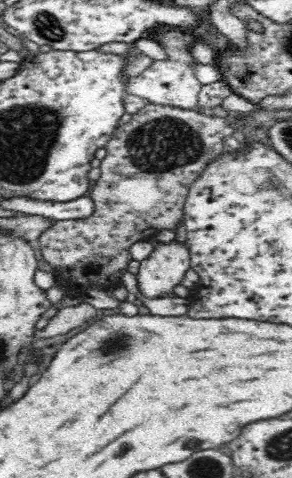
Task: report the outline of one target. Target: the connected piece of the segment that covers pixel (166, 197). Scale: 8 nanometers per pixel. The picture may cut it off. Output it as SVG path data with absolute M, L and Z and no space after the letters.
M147 104L132 118L115 128L108 139L106 156L101 160L100 177L90 191L94 200L95 211L86 219L67 219L55 221L37 239L44 261L54 268L56 287L67 291L67 295L84 300L94 287L100 287L111 295L127 270L131 258L129 247L140 240L152 239L161 229L174 231L178 221L183 219L185 199L190 185L204 171L212 159L224 153L222 137L232 135L232 124L226 119L206 116L197 109L187 110L169 105Z

